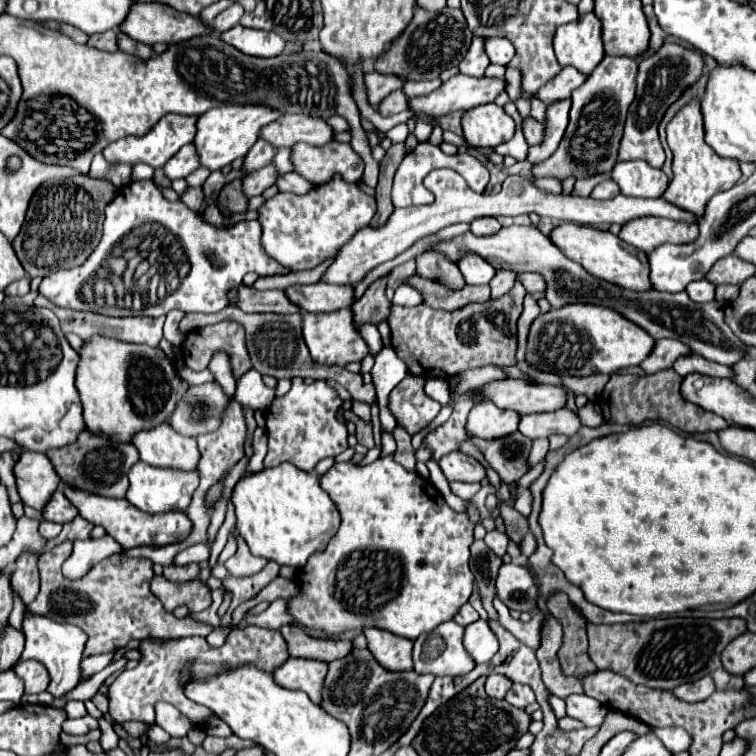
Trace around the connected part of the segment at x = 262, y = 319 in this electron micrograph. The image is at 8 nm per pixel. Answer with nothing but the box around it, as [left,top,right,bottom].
[179,304,377,404]

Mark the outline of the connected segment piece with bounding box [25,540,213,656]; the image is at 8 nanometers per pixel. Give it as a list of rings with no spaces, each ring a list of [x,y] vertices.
[[[67,540],[59,546],[55,546],[49,552],[43,552],[39,556],[39,574],[41,574],[41,592],[37,594],[37,598],[25,606],[27,612],[37,614],[37,616],[45,616],[51,618],[55,622],[67,622],[67,624],[75,624],[79,626],[83,632],[87,632],[89,640],[87,640],[87,648],[85,648],[85,656],[93,656],[93,654],[103,654],[103,652],[111,652],[115,648],[125,648],[129,640],[149,640],[149,638],[185,638],[185,636],[207,636],[209,632],[213,632],[211,624],[199,622],[191,616],[185,618],[175,618],[171,612],[167,612],[163,608],[163,604],[159,602],[157,596],[151,594],[149,584],[153,578],[153,568],[151,568],[151,560],[147,558],[131,558],[127,554],[115,554],[109,556],[105,560],[101,560],[99,564],[95,564],[87,576],[79,578],[79,580],[67,580],[61,574],[61,564],[71,556],[73,552],[73,542]]]

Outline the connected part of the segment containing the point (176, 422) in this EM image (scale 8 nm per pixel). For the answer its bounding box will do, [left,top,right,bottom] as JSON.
[171,382,231,436]

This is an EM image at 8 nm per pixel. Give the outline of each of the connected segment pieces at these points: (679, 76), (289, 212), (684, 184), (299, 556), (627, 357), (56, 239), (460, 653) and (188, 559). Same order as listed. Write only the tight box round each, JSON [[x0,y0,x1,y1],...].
[[617,42,703,168],[259,180,375,270],[663,100,741,216],[233,464,341,570],[527,304,655,376],[13,176,117,276],[413,620,473,676],[175,544,209,566]]

